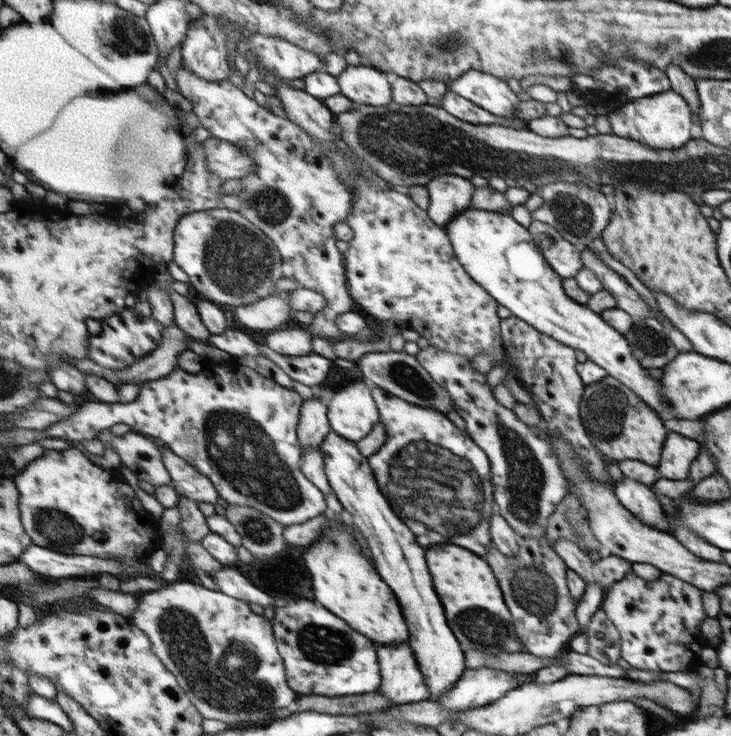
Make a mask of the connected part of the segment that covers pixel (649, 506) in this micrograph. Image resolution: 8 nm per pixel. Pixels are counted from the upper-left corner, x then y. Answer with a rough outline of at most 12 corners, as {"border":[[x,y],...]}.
{"border":[[624,476],[611,487],[632,514],[668,532],[651,485]]}

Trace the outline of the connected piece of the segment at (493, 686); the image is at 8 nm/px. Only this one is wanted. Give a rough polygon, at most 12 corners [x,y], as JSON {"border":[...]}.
{"border":[[492,668],[466,672],[435,701],[464,712],[492,704],[518,686]]}

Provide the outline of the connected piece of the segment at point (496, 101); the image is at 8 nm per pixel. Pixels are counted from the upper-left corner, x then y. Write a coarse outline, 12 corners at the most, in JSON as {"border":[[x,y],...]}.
{"border":[[467,70],[449,89],[508,121],[522,101],[505,80]]}

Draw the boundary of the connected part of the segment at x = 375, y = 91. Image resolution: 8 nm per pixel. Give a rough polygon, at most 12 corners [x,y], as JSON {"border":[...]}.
{"border":[[348,64],[335,82],[356,105],[392,102],[387,73]]}

